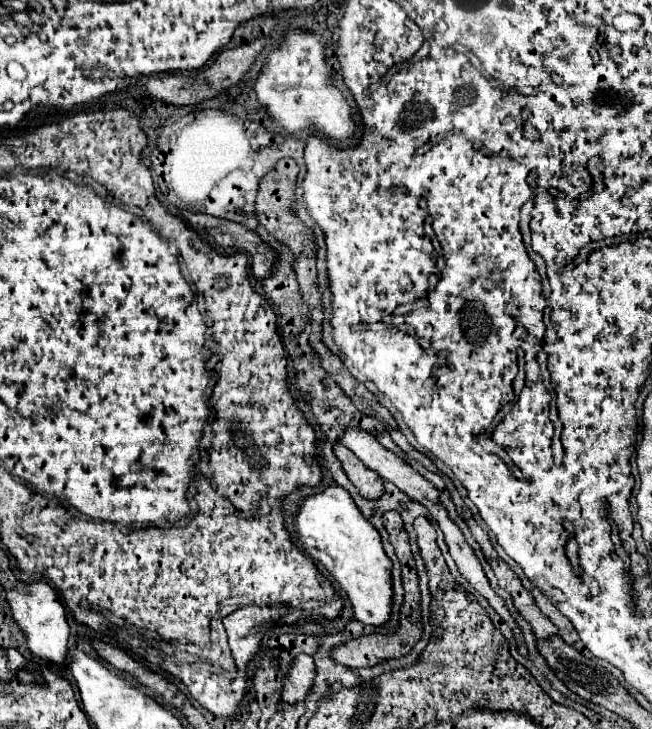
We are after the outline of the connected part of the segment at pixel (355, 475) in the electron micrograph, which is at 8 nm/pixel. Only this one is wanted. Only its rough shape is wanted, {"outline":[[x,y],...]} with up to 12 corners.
{"outline":[[341,442],[333,444],[347,478],[363,498],[377,500],[383,480]]}

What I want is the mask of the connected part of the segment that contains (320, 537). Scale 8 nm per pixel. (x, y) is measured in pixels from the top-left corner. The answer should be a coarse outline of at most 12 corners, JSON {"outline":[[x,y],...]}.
{"outline":[[347,490],[305,496],[303,552],[355,620],[391,614],[391,560]]}

